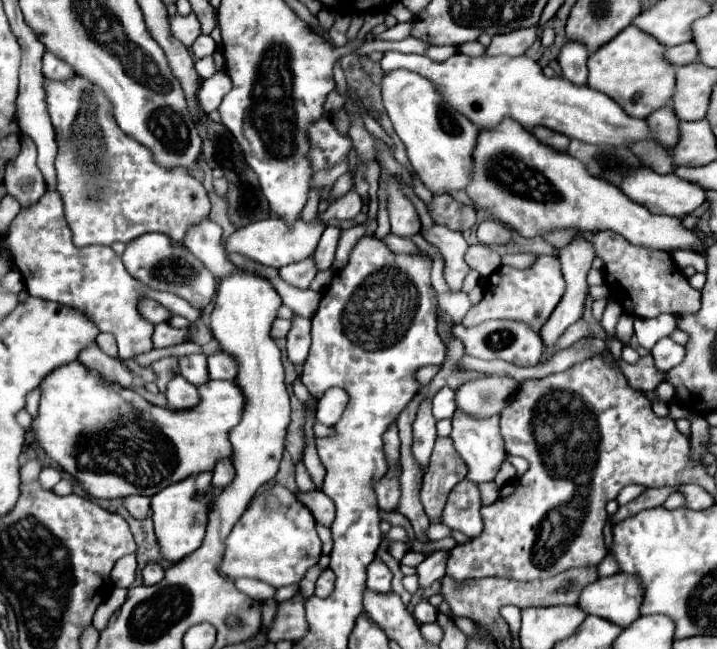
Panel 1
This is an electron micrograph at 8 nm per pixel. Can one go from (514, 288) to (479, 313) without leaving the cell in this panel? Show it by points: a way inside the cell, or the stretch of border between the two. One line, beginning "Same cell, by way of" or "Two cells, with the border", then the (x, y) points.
Same cell, by way of (497, 303)

